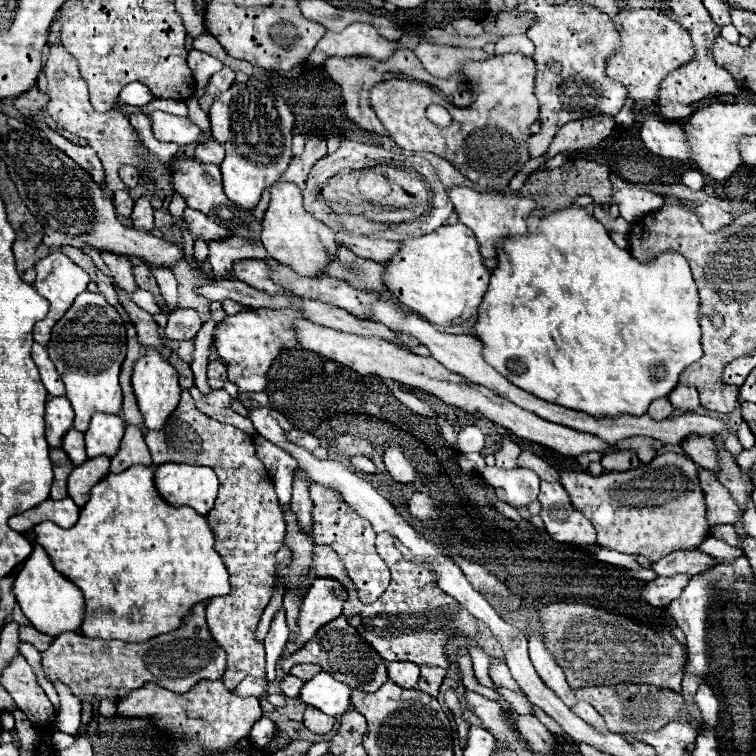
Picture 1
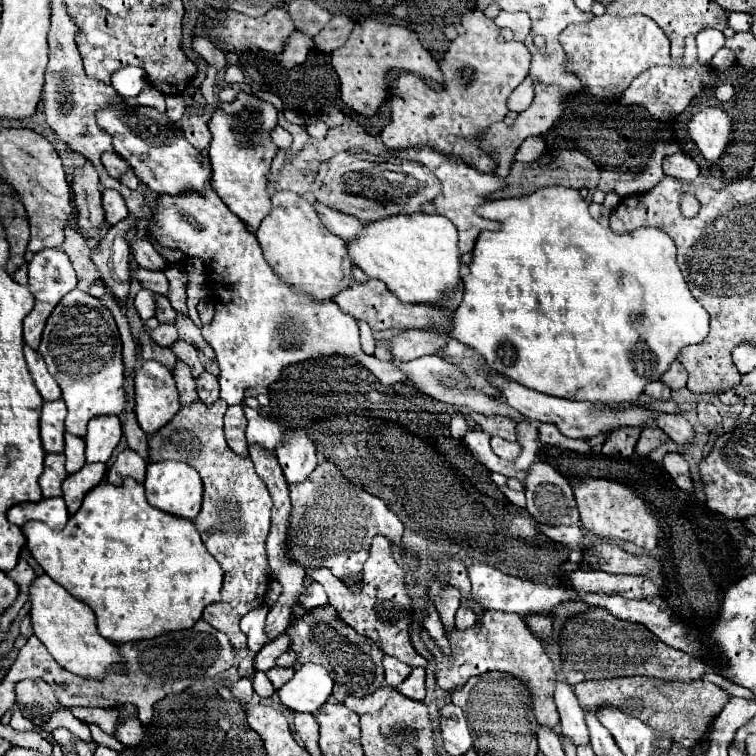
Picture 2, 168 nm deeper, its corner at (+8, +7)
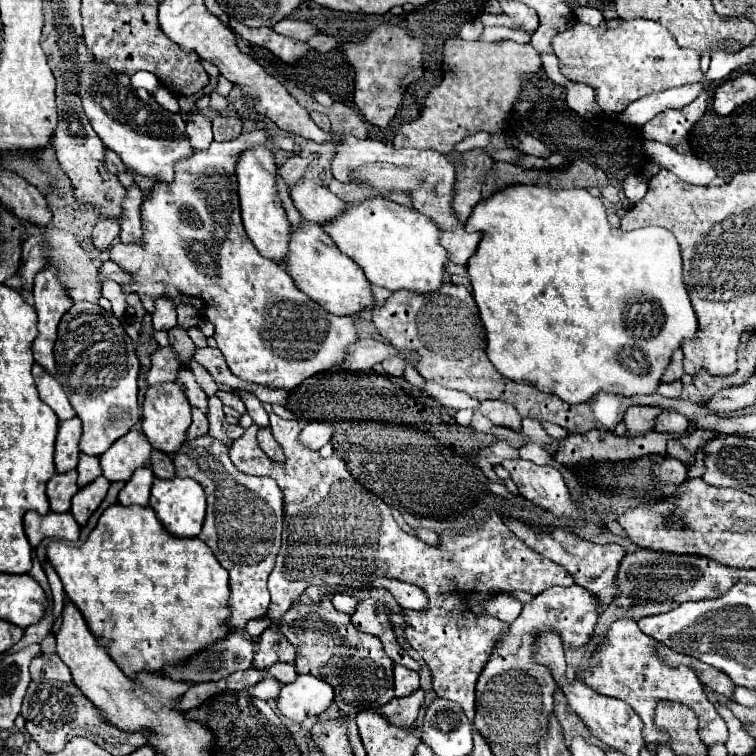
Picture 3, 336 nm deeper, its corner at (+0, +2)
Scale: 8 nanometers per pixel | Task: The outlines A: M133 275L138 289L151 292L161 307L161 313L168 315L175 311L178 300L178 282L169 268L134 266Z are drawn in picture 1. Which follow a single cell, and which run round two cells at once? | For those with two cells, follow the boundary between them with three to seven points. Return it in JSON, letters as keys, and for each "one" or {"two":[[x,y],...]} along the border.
{"A":{"two":[[150,267],[150,272],[154,277],[162,298],[172,310]]}}

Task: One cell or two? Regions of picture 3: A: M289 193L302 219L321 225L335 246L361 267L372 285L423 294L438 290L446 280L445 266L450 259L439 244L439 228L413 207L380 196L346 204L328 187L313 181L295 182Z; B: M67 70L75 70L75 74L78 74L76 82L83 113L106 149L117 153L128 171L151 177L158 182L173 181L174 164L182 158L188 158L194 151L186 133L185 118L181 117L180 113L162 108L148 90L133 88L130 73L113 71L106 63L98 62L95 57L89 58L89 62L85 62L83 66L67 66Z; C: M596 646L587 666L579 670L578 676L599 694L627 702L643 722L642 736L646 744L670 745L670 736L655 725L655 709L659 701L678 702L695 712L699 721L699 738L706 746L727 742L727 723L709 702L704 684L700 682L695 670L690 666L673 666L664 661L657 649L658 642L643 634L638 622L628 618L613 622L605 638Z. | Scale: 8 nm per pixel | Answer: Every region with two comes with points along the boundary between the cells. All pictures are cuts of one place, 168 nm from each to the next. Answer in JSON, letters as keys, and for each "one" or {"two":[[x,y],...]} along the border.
{"A":{"two":[[346,204],[345,210],[342,213],[320,224]]},"B":"one","C":"one"}

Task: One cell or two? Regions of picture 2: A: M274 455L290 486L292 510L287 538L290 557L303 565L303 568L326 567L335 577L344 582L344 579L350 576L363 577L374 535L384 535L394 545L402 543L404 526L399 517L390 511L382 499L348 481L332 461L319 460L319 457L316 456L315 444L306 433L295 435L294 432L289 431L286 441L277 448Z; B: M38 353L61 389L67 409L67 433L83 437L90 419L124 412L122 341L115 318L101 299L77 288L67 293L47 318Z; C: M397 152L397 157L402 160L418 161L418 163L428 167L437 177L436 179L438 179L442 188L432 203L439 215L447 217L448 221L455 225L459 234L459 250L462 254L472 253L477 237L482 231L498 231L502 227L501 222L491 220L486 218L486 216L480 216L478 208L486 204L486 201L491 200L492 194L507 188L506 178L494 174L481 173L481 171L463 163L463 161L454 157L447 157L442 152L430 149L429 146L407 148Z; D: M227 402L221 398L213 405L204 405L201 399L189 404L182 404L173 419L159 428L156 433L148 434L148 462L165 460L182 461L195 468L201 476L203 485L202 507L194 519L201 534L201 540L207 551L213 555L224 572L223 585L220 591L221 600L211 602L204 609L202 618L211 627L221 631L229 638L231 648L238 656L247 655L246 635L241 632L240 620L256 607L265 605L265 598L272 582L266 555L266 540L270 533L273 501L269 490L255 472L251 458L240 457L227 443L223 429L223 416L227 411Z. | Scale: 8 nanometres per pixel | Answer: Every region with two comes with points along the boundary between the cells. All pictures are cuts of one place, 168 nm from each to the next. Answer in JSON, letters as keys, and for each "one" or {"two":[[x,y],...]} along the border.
{"A":{"two":[[319,460],[314,469],[302,481],[290,486]]},"B":"one","C":"one","D":"one"}

